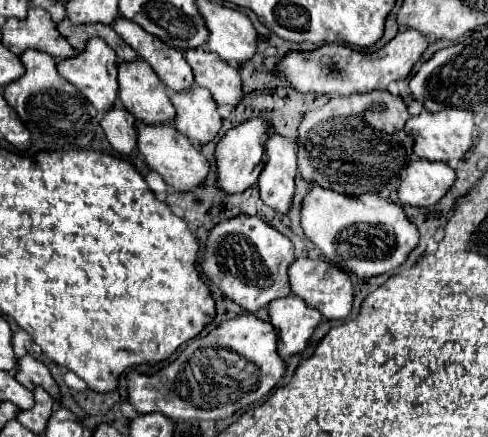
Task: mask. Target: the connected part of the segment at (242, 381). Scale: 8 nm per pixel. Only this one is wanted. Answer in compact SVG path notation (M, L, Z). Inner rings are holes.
M241 315L229 319L215 327L205 337L195 337L187 343L181 355L161 367L157 373L139 373L133 369L127 375L127 401L137 409L137 413L163 413L175 419L225 419L255 401L261 401L275 383L283 377L281 357L277 355L277 333L269 321L261 321L255 315Z

